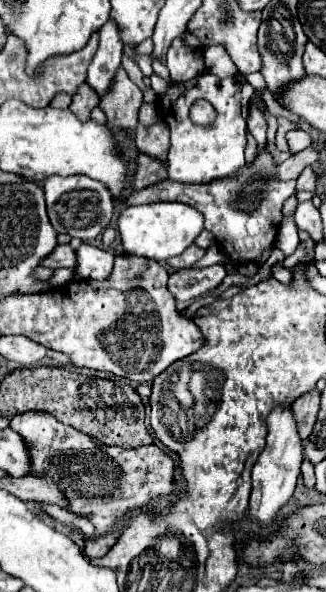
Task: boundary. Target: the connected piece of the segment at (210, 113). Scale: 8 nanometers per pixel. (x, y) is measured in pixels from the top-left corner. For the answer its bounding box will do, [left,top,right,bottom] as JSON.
[190,102,216,126]

